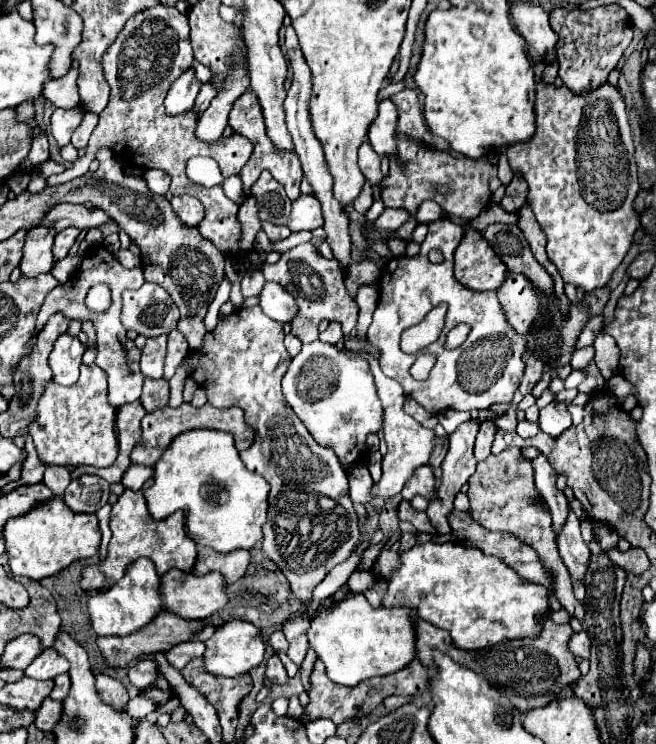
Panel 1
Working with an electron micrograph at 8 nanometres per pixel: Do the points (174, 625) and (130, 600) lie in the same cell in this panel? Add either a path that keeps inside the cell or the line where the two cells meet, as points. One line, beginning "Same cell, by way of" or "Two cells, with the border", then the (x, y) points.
Two cells, with the border (98, 637), (124, 637), (143, 631), (145, 627), (148, 627), (148, 624), (151, 624), (156, 619), (156, 616), (160, 615), (160, 612), (165, 611)

